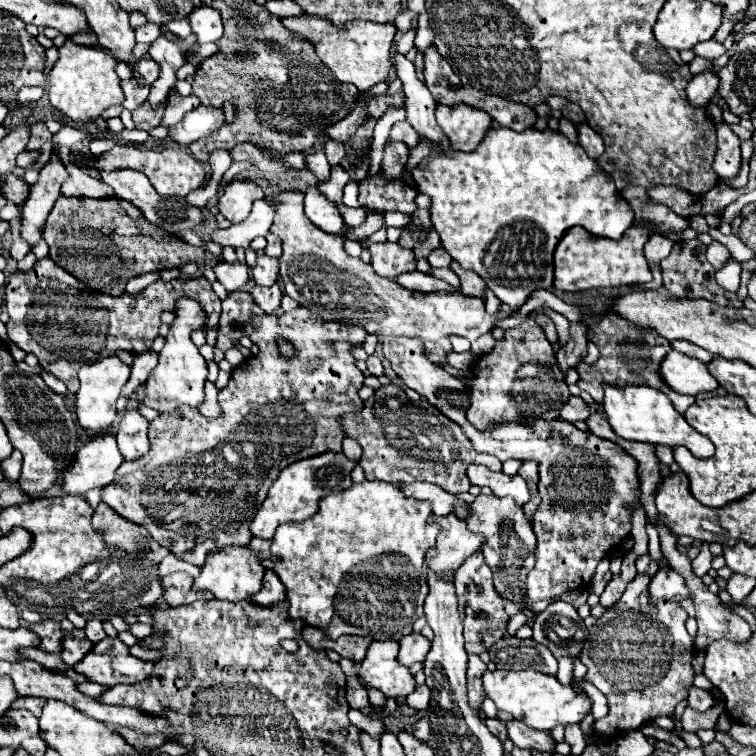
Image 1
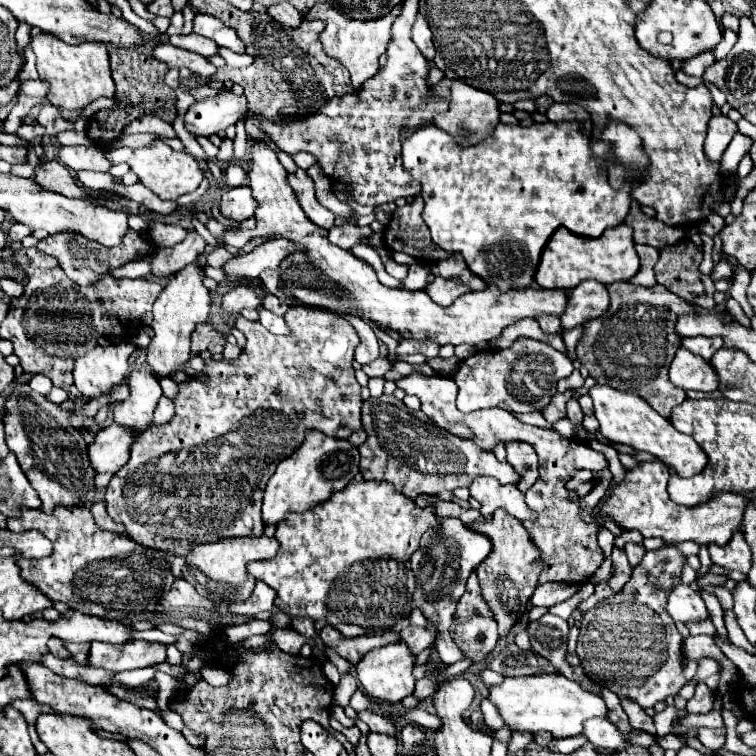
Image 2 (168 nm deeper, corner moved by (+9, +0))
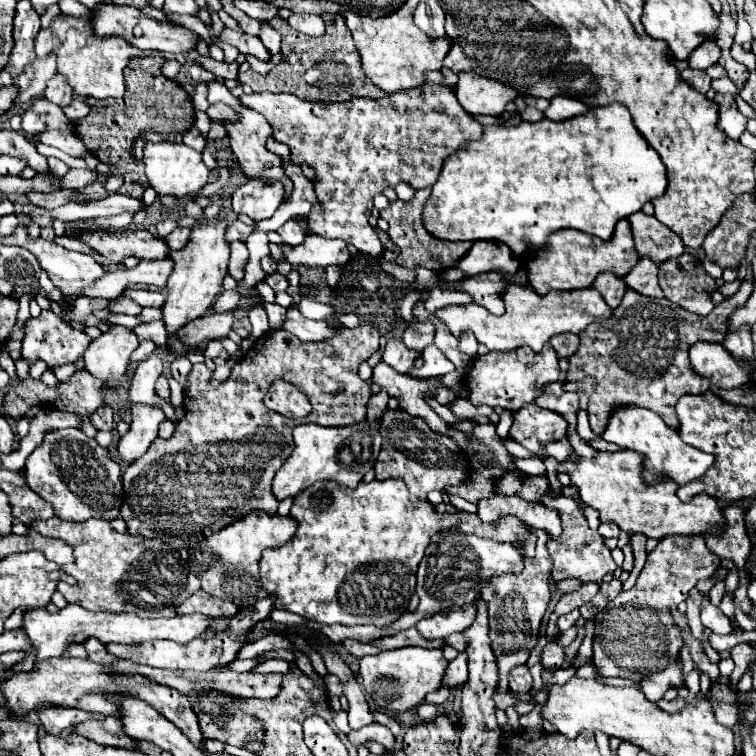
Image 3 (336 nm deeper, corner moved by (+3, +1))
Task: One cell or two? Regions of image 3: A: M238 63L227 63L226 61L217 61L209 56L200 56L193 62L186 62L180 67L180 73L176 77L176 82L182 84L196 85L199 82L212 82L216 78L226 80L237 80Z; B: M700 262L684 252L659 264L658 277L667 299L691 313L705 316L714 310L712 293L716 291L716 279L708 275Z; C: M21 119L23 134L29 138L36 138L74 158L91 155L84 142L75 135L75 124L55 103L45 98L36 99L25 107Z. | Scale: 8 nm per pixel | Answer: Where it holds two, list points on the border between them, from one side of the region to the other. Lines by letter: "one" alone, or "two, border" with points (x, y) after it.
A: two, border (193, 62), (200, 64), (216, 77)
B: one
C: two, border (74, 134), (67, 130), (50, 129), (43, 130), (36, 138)

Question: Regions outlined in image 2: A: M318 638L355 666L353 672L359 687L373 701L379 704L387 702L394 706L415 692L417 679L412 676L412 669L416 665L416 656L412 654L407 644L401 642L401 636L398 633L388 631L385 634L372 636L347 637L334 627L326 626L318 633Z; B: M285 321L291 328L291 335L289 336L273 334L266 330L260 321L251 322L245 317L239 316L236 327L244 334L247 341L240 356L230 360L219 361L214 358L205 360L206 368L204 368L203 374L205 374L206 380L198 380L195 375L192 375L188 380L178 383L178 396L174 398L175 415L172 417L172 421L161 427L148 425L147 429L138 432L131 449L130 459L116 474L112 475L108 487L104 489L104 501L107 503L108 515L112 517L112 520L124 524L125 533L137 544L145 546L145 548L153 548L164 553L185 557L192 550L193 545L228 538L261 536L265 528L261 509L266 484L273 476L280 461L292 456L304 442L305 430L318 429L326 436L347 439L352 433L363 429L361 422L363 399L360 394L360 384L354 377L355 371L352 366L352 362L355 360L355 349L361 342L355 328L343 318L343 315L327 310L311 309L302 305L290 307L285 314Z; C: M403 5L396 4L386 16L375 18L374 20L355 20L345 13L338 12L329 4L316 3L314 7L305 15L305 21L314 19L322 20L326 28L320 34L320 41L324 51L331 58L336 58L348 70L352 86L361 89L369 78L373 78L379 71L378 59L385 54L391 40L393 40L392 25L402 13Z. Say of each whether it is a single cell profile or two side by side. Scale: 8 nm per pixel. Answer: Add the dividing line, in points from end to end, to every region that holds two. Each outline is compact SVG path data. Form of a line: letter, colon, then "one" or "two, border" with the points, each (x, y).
A: two, border (400, 642), (390, 642), (371, 649), (355, 665)
B: one
C: one

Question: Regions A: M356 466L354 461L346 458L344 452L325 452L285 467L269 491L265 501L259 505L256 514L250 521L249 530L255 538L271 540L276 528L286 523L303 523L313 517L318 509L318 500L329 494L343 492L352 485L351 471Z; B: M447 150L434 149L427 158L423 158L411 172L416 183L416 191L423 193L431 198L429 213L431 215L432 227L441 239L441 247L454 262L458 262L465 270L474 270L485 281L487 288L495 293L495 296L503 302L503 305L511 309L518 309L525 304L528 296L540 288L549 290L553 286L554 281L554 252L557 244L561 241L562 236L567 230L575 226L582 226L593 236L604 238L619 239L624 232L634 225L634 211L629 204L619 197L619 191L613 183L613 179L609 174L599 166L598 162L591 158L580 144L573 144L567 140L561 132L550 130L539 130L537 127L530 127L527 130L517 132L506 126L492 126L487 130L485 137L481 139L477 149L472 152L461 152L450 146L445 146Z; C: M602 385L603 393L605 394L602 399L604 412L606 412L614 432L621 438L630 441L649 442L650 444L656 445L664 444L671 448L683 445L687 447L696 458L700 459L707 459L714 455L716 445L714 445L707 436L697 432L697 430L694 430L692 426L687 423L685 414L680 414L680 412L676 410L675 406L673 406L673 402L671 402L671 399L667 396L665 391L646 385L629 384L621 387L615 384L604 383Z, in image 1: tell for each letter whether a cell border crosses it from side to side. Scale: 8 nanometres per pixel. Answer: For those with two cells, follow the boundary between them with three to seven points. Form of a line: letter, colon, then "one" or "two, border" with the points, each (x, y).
A: one
B: one
C: one

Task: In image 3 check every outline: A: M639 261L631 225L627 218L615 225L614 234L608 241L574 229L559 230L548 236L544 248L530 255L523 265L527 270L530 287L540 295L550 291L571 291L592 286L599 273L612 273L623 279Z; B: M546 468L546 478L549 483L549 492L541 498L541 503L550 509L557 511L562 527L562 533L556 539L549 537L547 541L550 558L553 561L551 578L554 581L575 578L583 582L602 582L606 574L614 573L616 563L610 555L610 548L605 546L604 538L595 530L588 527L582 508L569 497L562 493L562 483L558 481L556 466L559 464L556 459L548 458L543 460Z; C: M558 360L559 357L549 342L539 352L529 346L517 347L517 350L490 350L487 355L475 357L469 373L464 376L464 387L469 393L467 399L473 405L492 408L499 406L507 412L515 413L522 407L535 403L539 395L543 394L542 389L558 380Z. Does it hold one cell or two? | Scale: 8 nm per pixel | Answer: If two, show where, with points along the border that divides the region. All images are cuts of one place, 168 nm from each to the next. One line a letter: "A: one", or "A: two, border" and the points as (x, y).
A: one
B: one
C: one

